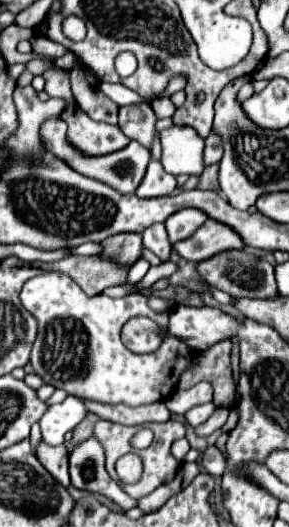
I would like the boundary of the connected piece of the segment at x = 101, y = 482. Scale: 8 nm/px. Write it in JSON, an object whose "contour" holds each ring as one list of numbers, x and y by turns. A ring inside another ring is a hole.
{"contour":[[88,438,70,452,70,478,76,488,104,494,122,510,130,510,138,504,108,476,104,468,104,450,94,438]]}

